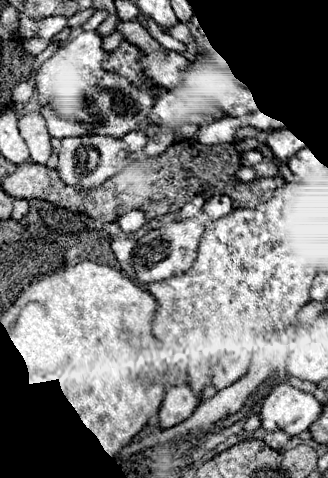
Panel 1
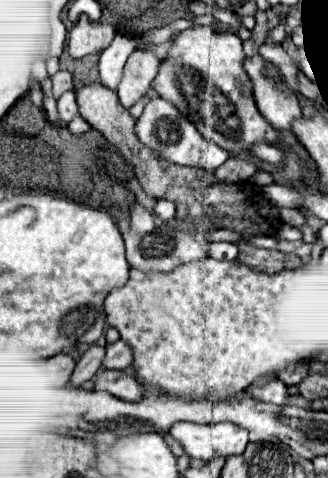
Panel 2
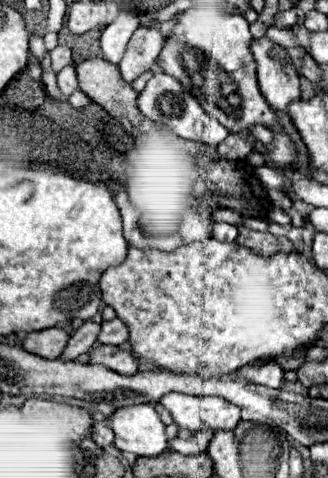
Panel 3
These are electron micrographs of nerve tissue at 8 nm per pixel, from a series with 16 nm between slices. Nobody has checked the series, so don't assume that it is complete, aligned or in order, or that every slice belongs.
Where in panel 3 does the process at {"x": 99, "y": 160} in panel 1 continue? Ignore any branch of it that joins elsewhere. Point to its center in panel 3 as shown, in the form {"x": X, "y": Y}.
{"x": 165, "y": 99}

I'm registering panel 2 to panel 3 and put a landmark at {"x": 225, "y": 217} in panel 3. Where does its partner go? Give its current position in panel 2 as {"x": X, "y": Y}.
{"x": 224, "y": 236}

